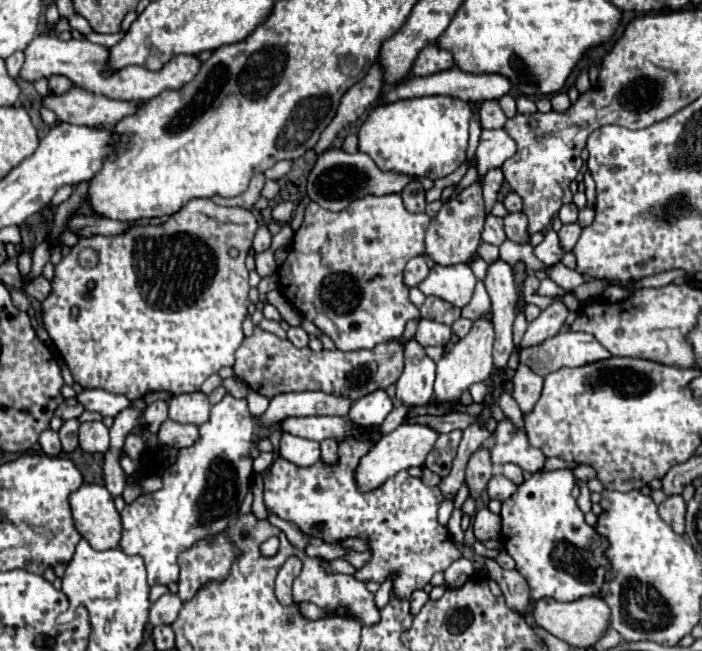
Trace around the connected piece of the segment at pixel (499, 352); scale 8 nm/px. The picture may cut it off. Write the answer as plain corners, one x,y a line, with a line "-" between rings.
496,261
490,265
488,275
484,279
488,295
492,299
494,313
494,365
506,367
508,357
512,353
512,321
516,317
516,283
512,275
512,267
504,261

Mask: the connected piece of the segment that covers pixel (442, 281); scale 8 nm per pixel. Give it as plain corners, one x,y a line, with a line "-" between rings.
460,263
456,267
434,265
430,269
430,275
418,285
418,289
424,295
434,295
456,307
464,307
472,299
474,285
476,285
476,277
472,269

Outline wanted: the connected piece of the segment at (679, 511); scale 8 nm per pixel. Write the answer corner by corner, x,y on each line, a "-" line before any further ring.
680,495
668,497
660,507
660,517
672,525
676,533
684,533
684,515
686,515
686,503

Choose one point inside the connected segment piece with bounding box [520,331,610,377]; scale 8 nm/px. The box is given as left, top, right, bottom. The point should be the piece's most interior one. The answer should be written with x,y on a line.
567,349

